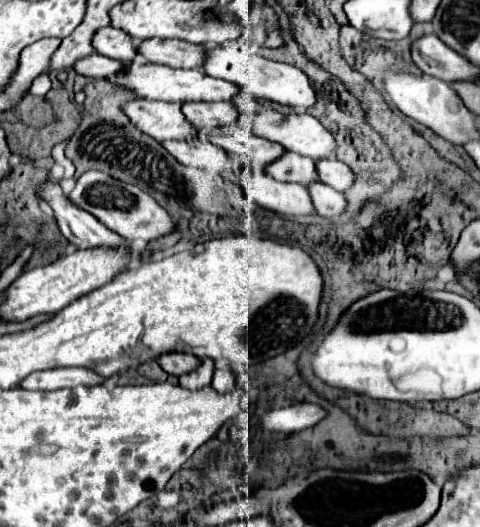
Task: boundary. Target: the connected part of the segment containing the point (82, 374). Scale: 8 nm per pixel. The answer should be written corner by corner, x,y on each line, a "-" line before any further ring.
53,368
33,372
19,386
25,390
59,390
75,386
99,386
103,382
105,378
99,378
99,374
87,368

